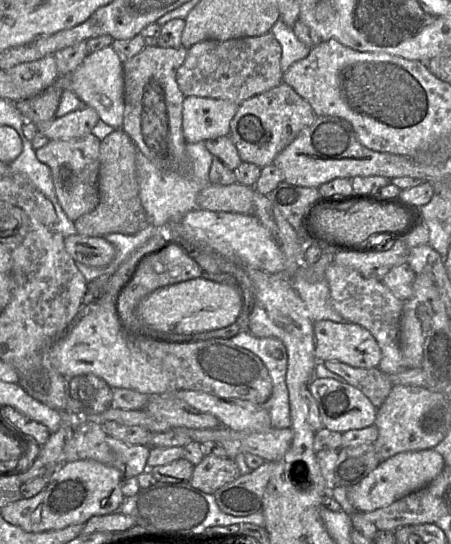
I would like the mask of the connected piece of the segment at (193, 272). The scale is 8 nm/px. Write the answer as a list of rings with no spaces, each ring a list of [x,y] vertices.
[[[168,247],[145,256],[118,296],[117,310],[120,317],[126,321],[132,321],[140,328],[147,330],[148,327],[140,321],[136,313],[136,308],[140,301],[157,289],[199,277],[208,279],[204,276],[203,268],[198,265],[194,258],[176,247]]]

